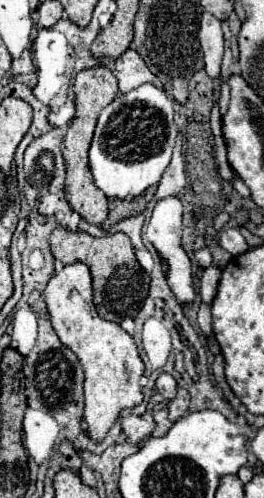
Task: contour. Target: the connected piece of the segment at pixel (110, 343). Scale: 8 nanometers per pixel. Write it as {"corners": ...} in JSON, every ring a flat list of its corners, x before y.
{"corners":[[77,261,77,263,65,265,61,271,57,271,49,279,43,295,45,295,45,303,47,303,49,317,51,317,57,337,61,339,63,345,67,345,79,357,79,361,83,365,83,371,85,371,85,415,83,415,83,419,85,419,87,433,91,435,91,439,101,441,123,409,135,407,143,401,143,393,141,393,141,385,139,385,139,381,143,377,143,361,137,353,137,345,135,345,133,337,119,327,119,323,105,321,97,315,97,309,93,303,93,291,91,291,91,273,85,263]]}

